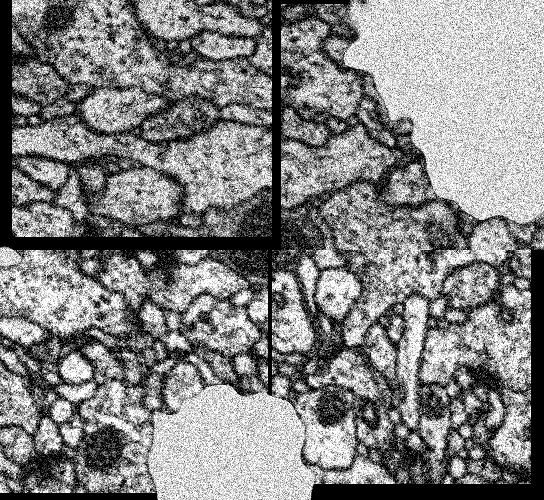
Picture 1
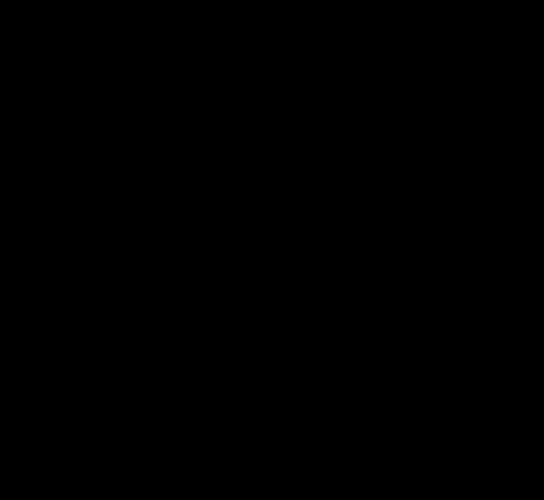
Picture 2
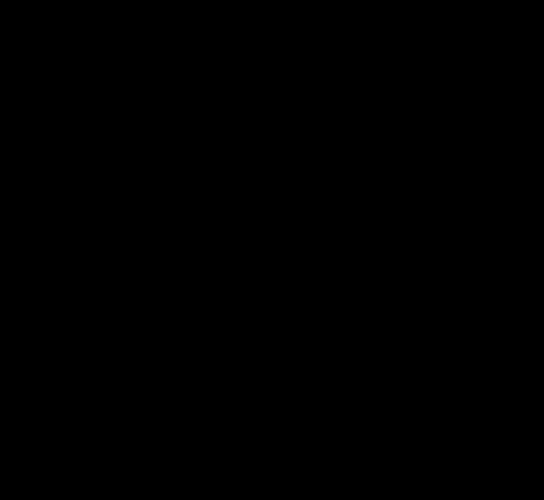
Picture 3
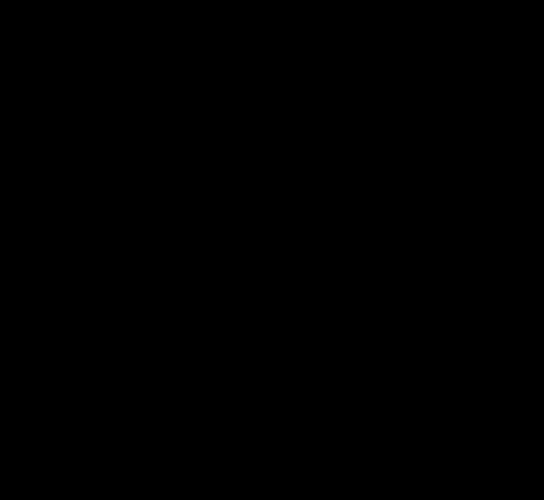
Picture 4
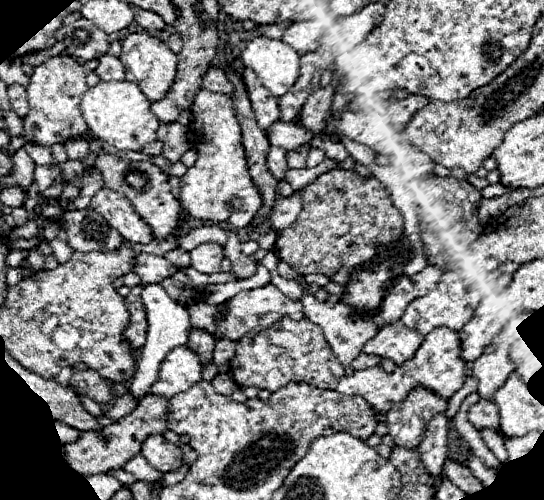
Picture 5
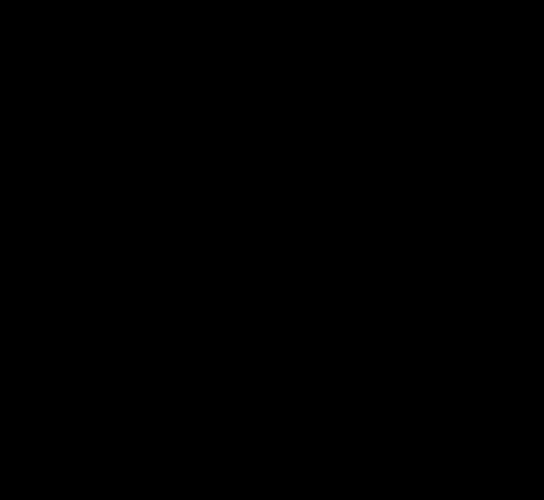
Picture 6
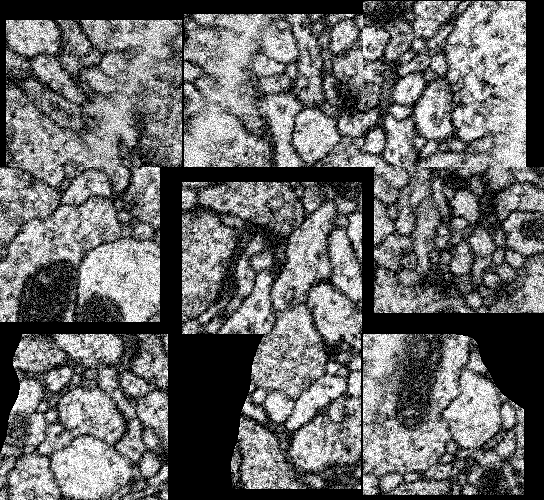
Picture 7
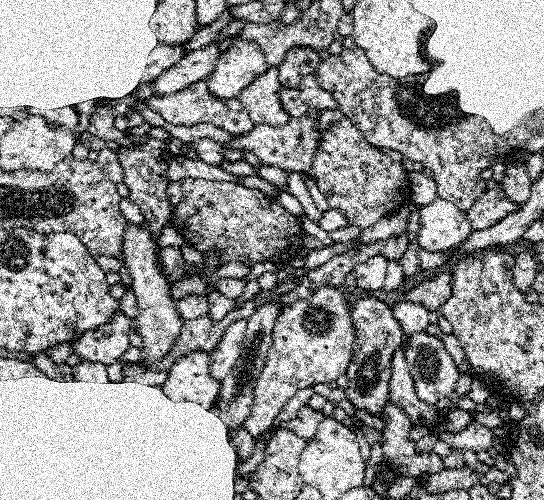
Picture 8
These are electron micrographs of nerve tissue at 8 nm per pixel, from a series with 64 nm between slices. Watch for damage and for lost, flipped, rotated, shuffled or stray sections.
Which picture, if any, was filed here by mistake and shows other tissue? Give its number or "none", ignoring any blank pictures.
none

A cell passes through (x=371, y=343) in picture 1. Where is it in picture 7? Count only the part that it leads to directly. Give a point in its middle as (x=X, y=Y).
(x=521, y=197)

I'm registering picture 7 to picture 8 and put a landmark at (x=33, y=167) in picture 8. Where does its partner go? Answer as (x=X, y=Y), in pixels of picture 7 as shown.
(x=451, y=398)

